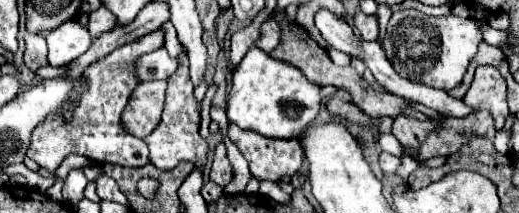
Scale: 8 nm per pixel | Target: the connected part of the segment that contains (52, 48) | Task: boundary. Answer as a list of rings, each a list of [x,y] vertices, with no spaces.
[[[76,19],[56,27],[48,37],[48,61],[52,67],[62,67],[80,57],[90,47],[90,33]]]

